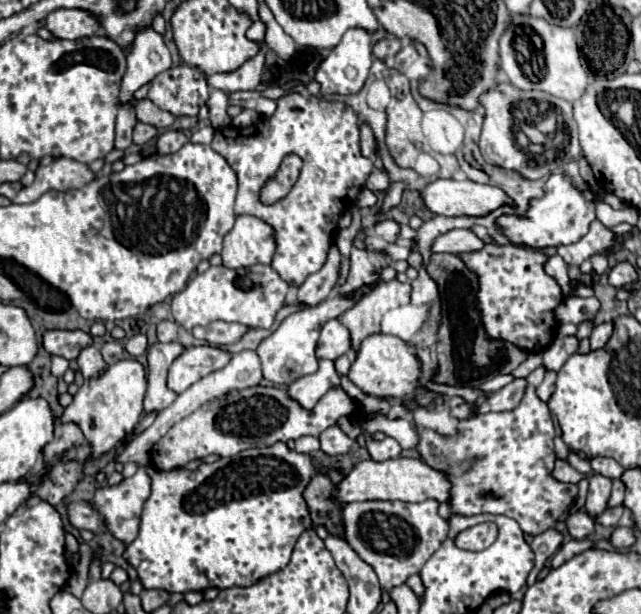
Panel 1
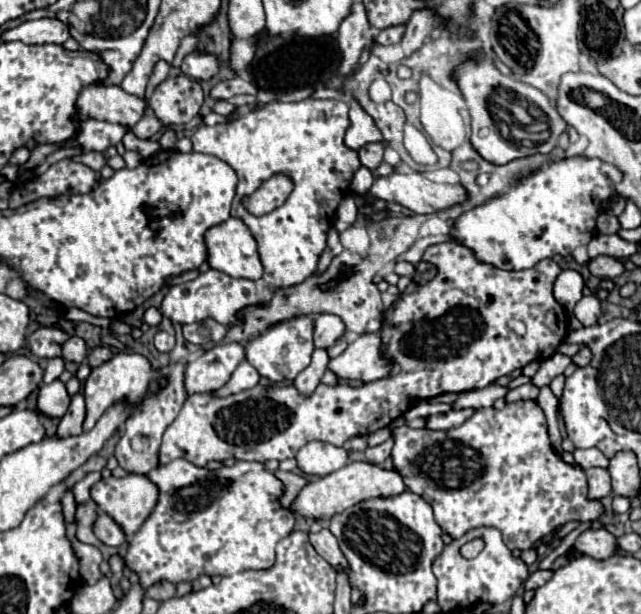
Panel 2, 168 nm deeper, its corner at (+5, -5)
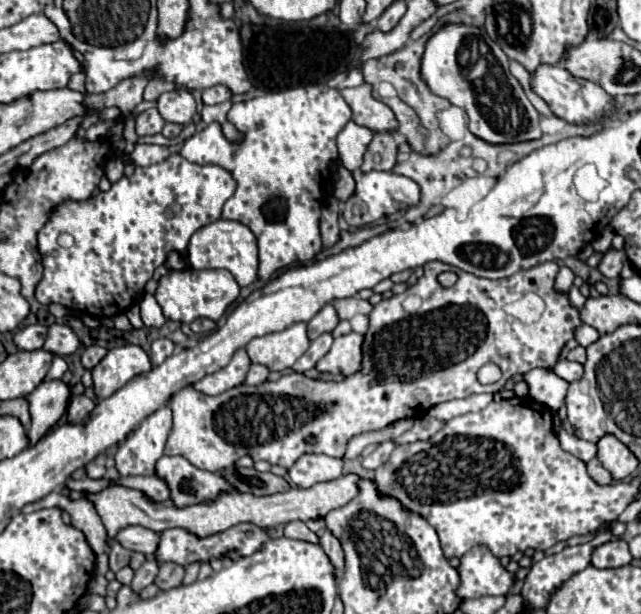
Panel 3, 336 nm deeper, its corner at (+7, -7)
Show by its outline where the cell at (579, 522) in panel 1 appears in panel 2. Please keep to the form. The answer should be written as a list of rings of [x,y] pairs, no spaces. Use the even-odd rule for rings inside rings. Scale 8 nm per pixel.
[[[605,528],[585,530],[577,536],[575,548],[579,554],[587,554],[595,560],[607,560],[617,552],[617,538],[609,534]]]

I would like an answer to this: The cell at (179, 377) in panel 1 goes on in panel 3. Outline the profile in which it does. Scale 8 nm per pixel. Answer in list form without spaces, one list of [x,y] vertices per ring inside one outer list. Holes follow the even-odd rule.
[[[241,348],[233,354],[231,362],[225,368],[217,370],[213,374],[207,374],[199,382],[195,382],[193,388],[203,392],[203,394],[221,394],[229,388],[235,388],[235,386],[243,384],[249,366],[251,366],[251,360],[249,360],[245,348]]]

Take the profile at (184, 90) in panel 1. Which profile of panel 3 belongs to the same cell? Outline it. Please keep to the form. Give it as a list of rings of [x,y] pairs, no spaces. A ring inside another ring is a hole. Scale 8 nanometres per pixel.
[[[175,88],[171,92],[163,92],[157,98],[157,110],[165,122],[185,126],[191,122],[195,108],[197,108],[197,102],[195,102],[193,94],[185,88]]]

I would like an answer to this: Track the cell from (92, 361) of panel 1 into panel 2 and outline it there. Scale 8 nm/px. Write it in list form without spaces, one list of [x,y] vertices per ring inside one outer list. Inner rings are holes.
[[[71,336],[67,342],[63,342],[61,346],[63,358],[71,360],[71,362],[83,362],[87,358],[87,346],[85,340],[79,336]]]

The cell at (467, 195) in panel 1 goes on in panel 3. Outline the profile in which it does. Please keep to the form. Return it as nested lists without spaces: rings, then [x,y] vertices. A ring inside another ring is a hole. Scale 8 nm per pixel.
[[[373,170],[369,174],[355,174],[355,182],[357,182],[357,188],[353,196],[343,204],[343,212],[341,212],[345,222],[353,228],[373,224],[381,216],[393,216],[401,210],[409,210],[417,206],[417,202],[421,200],[421,188],[417,186],[417,182],[407,176],[399,176],[395,172],[375,172]]]

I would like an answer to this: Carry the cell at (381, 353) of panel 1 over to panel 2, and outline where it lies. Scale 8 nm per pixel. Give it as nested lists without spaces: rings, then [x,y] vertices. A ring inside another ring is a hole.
[[[359,334],[345,352],[329,360],[329,370],[339,378],[359,378],[361,382],[373,382],[387,376],[387,360],[379,352],[377,334]]]

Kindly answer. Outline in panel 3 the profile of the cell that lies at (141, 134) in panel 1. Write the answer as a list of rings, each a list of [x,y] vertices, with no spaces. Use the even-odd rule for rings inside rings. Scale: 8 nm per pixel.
[[[149,108],[137,116],[137,134],[139,136],[153,136],[159,134],[165,126],[165,120],[159,116],[155,108]]]

